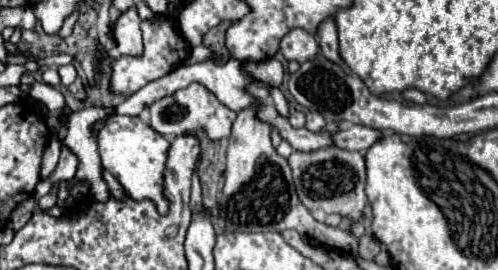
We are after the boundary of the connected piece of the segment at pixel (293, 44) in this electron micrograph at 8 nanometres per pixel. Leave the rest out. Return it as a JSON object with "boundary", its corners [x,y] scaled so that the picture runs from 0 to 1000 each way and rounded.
{"boundary":[[[590,104],[582,111],[566,156],[562,156],[562,193],[570,200],[574,222],[594,222],[594,230],[614,230],[639,207],[643,178],[639,156],[631,141],[631,126],[606,111],[606,104]]]}

